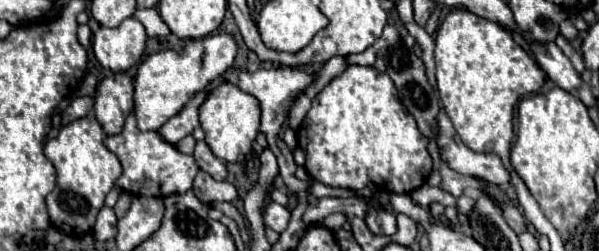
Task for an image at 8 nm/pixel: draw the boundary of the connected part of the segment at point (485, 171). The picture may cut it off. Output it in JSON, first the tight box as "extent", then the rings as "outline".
{"extent":[437,111,517,203],"outline":[[[441,111],[439,113],[439,127],[441,133],[437,137],[441,155],[447,159],[449,167],[463,175],[475,175],[489,183],[495,183],[513,203],[517,203],[517,191],[511,183],[509,169],[503,165],[501,157],[495,153],[477,153],[471,151],[457,135],[449,117]]]}

